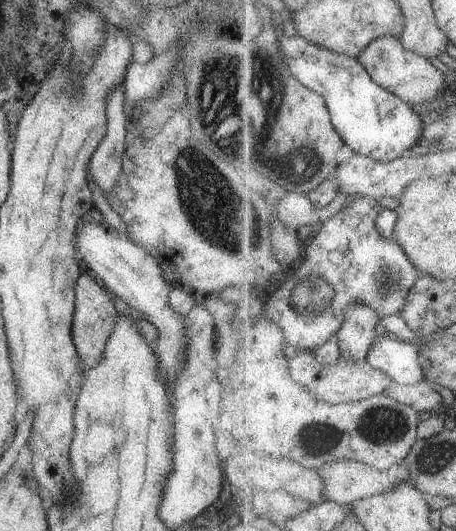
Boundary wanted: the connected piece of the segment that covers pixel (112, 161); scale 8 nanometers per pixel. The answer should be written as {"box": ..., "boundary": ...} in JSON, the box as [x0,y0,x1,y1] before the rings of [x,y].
{"box":[88,83,125,194],"boundary":[[[117,83],[111,87],[106,96],[105,114],[106,131],[99,146],[89,159],[88,173],[101,191],[106,194],[115,186],[120,175],[124,153],[123,137],[125,135],[124,86]]]}

